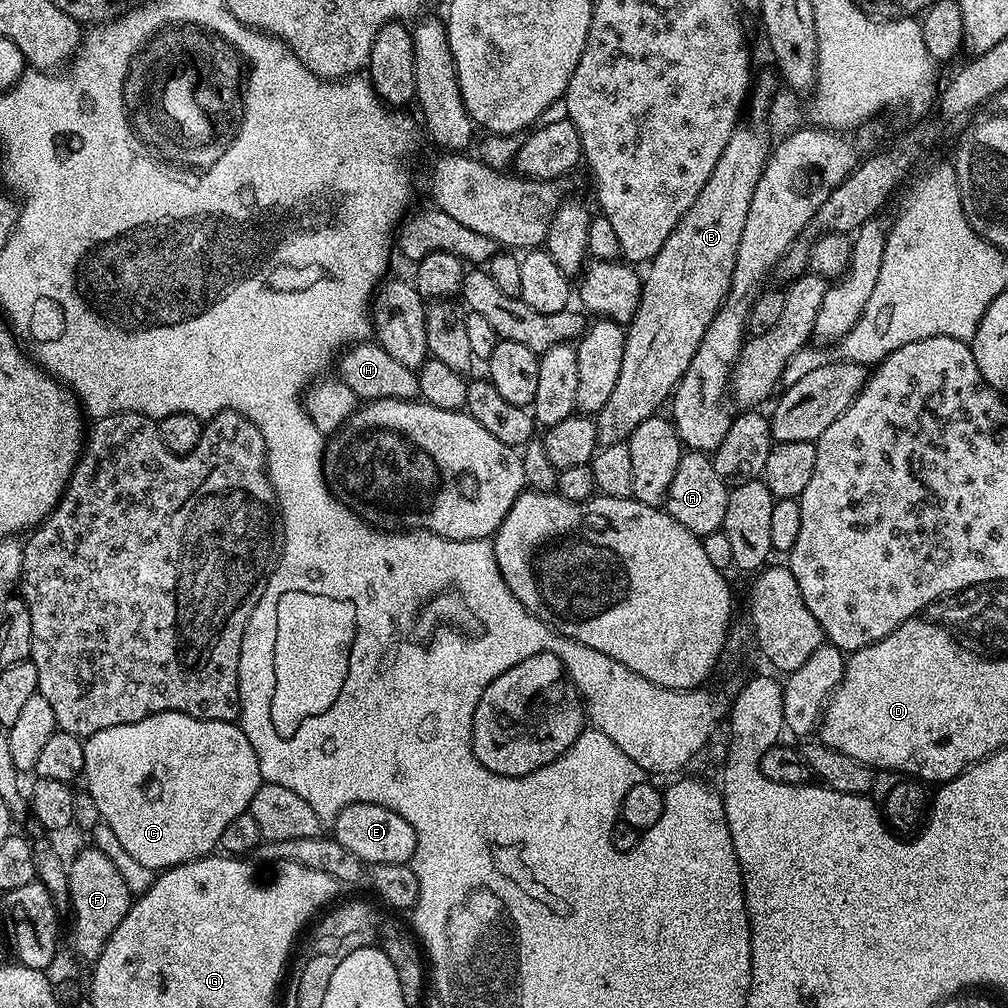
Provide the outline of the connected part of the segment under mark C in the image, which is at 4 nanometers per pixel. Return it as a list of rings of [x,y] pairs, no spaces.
[[[156,712],[153,716],[147,716],[138,722],[98,730],[98,734],[87,737],[83,741],[83,746],[84,771],[82,776],[85,781],[88,779],[86,791],[92,795],[94,803],[98,806],[101,821],[108,824],[110,830],[114,830],[118,842],[122,842],[123,848],[137,862],[142,862],[142,866],[150,866],[154,870],[173,868],[179,864],[185,864],[191,860],[198,860],[202,856],[215,853],[222,838],[222,830],[226,830],[226,825],[232,819],[238,818],[238,814],[248,811],[250,802],[254,798],[254,794],[258,794],[262,783],[258,758],[254,746],[250,746],[250,738],[246,738],[246,734],[240,729],[239,723],[230,720],[203,720],[181,712]]]

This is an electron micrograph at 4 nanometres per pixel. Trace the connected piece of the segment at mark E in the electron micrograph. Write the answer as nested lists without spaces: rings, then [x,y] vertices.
[[[358,802],[346,806],[336,819],[331,821],[330,828],[332,828],[331,835],[338,842],[342,842],[342,846],[346,846],[350,854],[354,854],[368,866],[408,864],[416,849],[414,826],[410,826],[410,822],[402,818],[402,814],[394,814],[394,810],[386,806],[378,806],[370,802]]]

